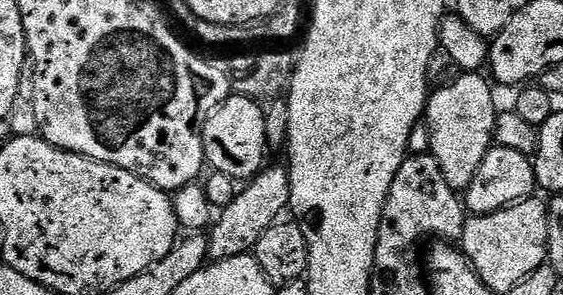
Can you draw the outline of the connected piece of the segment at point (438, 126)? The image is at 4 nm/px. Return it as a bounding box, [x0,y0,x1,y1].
[427,72,499,192]

